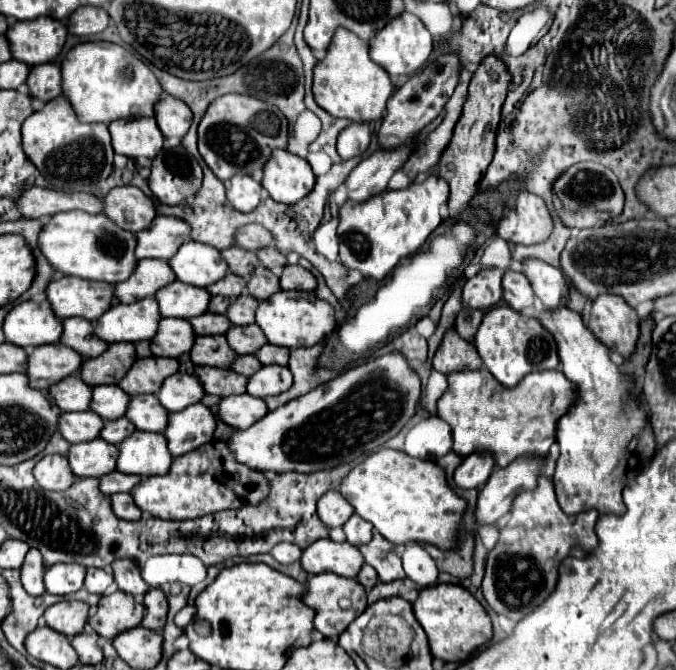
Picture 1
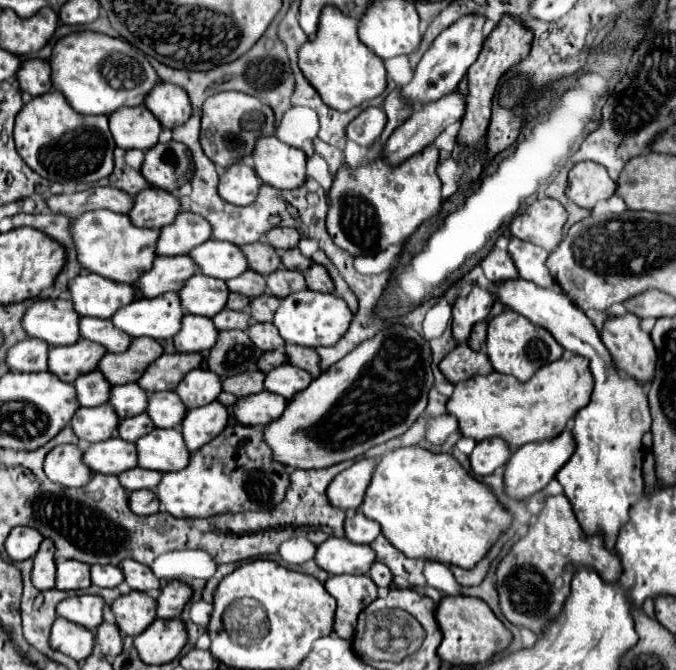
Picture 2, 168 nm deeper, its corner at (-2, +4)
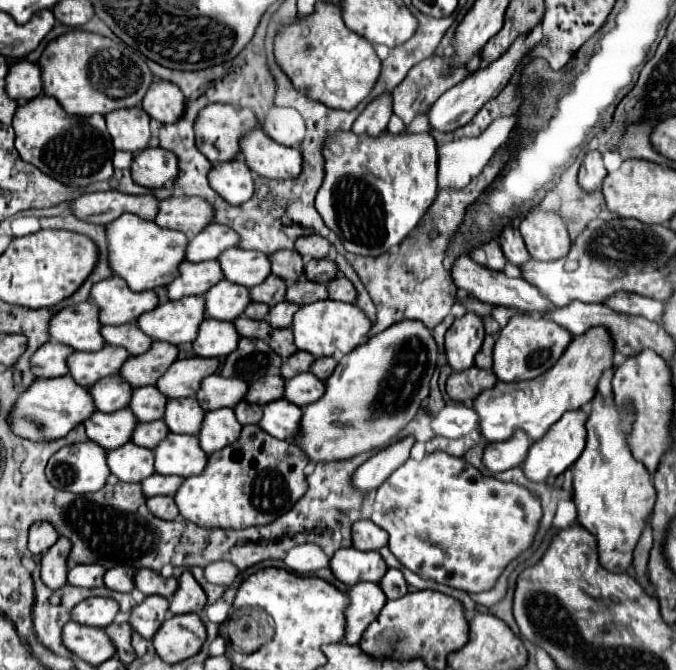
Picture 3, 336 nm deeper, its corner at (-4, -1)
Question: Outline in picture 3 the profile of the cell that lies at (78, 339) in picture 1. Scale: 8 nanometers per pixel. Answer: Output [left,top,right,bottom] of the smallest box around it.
[101,323,153,355]

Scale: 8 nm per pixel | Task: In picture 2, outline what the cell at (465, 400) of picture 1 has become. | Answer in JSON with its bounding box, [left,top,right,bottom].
[447,356,593,450]

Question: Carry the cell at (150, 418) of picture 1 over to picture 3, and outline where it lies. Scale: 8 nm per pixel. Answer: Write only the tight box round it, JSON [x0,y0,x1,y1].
[163,397,205,435]

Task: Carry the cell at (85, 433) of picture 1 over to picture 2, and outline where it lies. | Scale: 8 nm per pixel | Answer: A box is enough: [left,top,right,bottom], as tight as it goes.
[71,404,119,442]

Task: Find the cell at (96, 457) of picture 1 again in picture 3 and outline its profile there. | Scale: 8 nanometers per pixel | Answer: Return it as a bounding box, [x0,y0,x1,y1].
[107,441,155,483]

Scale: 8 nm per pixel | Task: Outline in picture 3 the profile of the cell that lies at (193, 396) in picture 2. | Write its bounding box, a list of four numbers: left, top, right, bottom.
[197,375,249,411]

